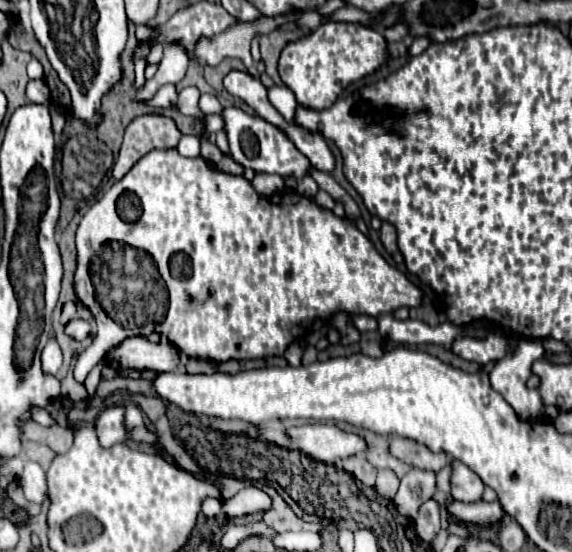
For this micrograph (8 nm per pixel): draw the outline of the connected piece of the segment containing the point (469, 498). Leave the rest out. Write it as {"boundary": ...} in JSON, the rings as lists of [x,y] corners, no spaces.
{"boundary":[[[462,462],[454,464],[454,474],[452,474],[452,496],[460,502],[478,502],[482,498],[484,484],[480,476],[466,468]]]}

